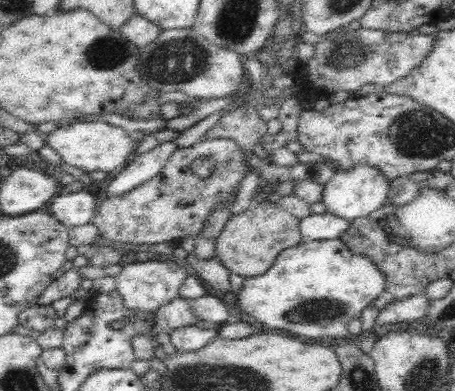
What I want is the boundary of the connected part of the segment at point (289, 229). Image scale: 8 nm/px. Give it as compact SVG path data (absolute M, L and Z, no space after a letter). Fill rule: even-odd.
M270 200L253 203L243 213L232 215L224 224L220 235L216 238L216 256L229 270L230 273L237 273L242 277L254 277L264 273L276 259L276 256L287 247L298 245L303 235L299 230L299 219L288 213L285 209Z

